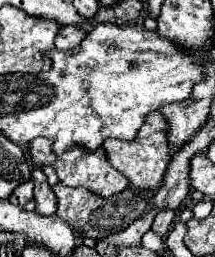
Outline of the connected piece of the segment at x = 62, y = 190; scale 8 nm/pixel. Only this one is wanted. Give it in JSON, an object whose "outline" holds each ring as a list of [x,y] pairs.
{"outline":[[[48,167],[48,171],[44,171],[48,175],[48,181],[58,197],[58,211],[56,215],[60,219],[64,219],[74,231],[76,237],[92,237],[92,239],[104,239],[112,233],[118,233],[122,229],[126,229],[132,221],[136,221],[138,217],[142,217],[148,209],[150,209],[150,197],[144,195],[144,189],[138,189],[134,185],[128,185],[122,193],[112,195],[112,197],[100,197],[90,193],[90,189],[86,187],[68,187],[64,185],[56,171]]]}

